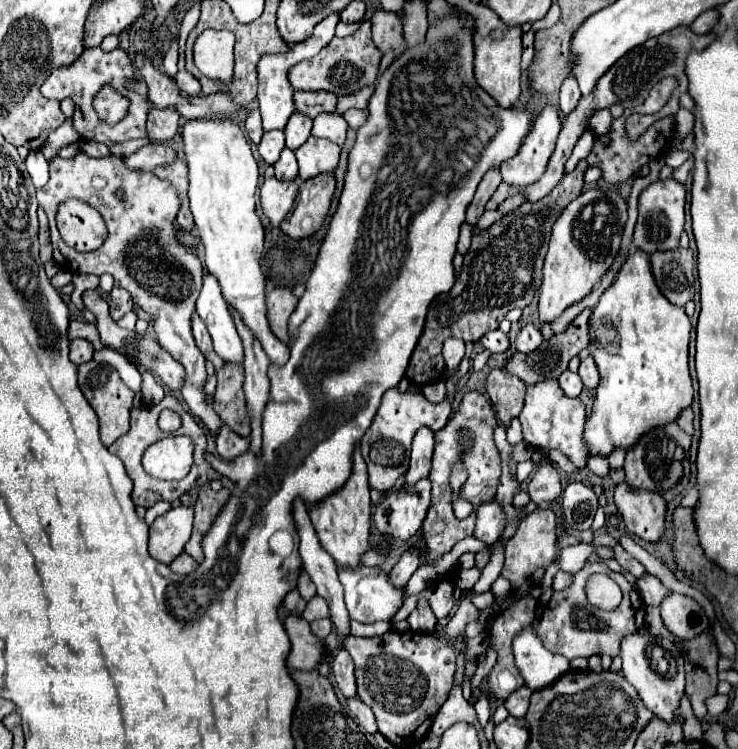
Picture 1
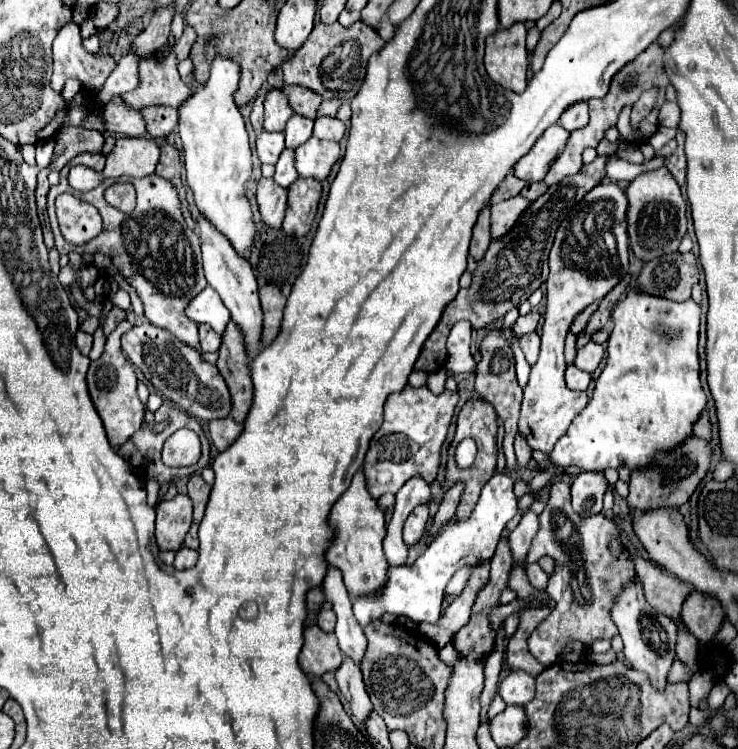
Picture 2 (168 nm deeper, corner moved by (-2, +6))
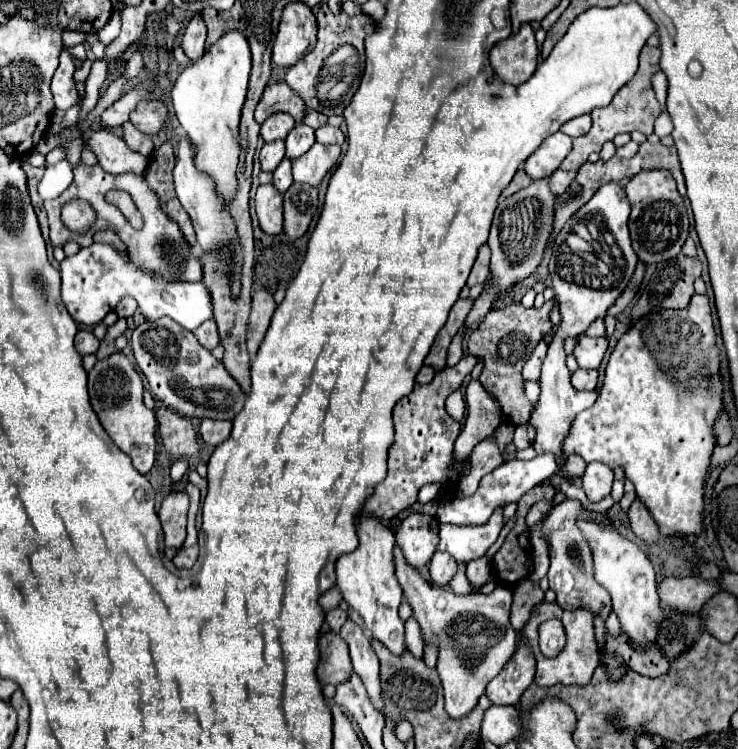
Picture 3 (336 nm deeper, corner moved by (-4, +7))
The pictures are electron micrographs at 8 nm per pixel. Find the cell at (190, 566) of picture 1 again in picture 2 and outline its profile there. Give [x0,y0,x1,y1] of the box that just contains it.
[174,547,198,569]

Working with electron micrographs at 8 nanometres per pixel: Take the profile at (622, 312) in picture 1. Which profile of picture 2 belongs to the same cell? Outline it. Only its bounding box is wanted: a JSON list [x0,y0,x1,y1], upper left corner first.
[550,289,706,471]

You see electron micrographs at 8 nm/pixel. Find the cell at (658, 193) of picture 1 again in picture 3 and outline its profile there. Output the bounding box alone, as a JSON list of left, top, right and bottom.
[626,170,688,264]

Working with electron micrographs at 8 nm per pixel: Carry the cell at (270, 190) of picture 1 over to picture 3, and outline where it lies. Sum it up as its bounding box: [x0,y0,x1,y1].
[256,184,282,234]

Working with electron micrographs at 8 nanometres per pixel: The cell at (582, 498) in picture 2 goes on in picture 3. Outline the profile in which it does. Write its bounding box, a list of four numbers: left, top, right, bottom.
[582,462,614,502]

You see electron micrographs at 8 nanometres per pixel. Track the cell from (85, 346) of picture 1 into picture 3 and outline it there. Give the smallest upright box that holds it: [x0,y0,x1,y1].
[76,330,100,356]

